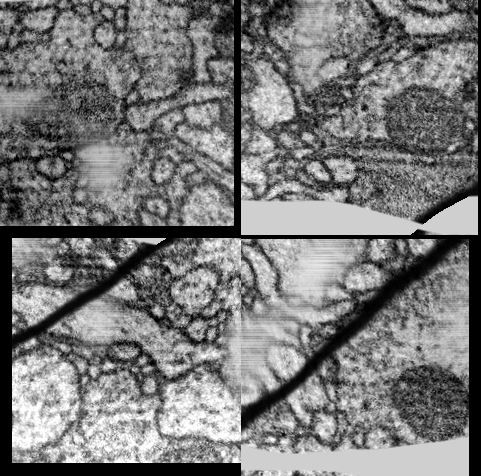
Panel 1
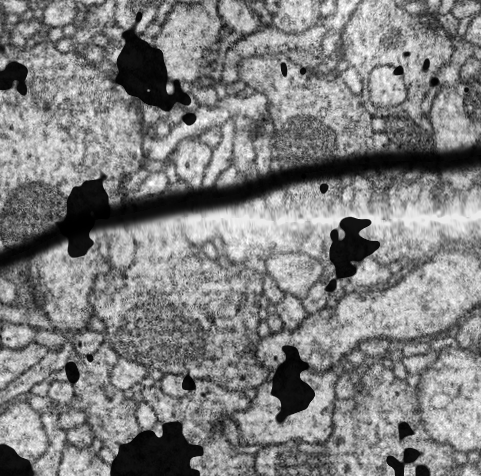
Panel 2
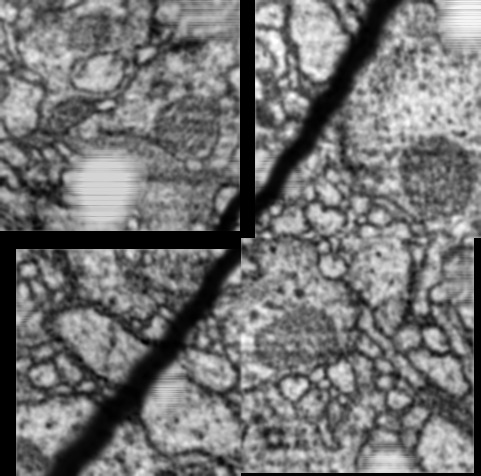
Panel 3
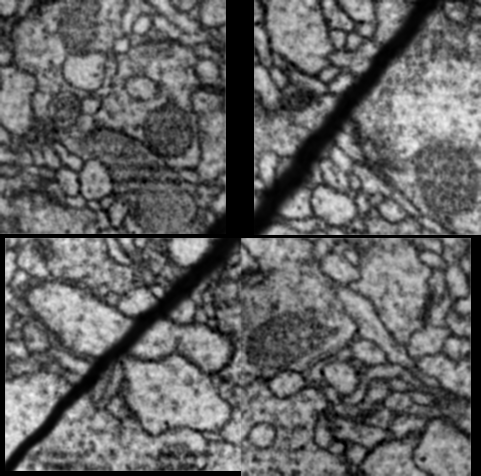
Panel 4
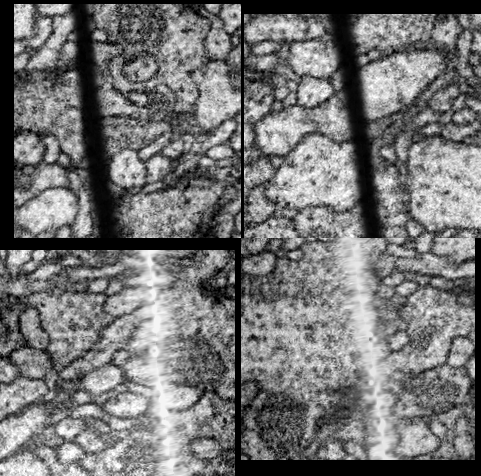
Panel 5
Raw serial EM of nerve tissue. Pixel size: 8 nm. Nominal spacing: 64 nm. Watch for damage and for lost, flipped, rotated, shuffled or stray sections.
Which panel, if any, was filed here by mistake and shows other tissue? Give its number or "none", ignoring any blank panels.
none

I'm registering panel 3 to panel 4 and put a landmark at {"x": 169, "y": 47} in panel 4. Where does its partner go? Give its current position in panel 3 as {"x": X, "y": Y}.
{"x": 200, "y": 47}

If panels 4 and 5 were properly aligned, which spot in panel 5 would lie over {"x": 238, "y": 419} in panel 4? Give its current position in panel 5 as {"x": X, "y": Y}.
{"x": 254, "y": 201}

